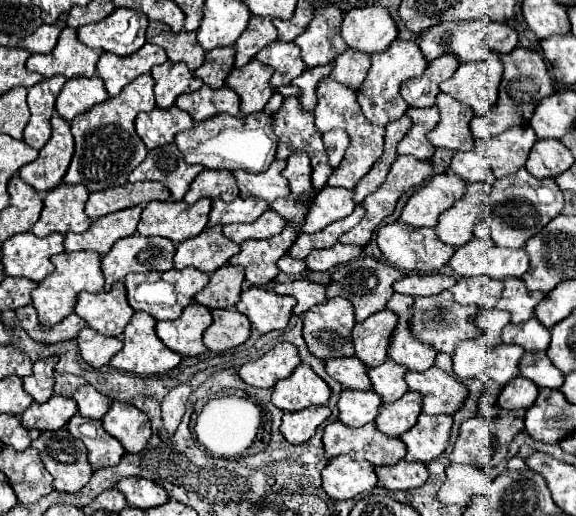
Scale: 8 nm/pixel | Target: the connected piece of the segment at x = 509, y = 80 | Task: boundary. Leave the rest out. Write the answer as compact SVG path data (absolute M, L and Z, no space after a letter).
M516 47L512 53L502 55L500 61L504 65L504 75L502 75L502 83L500 83L500 97L498 97L498 103L492 107L492 111L488 113L492 135L498 135L514 125L528 125L538 101L554 93L546 63L542 61L542 57L538 53L524 49L524 47Z

